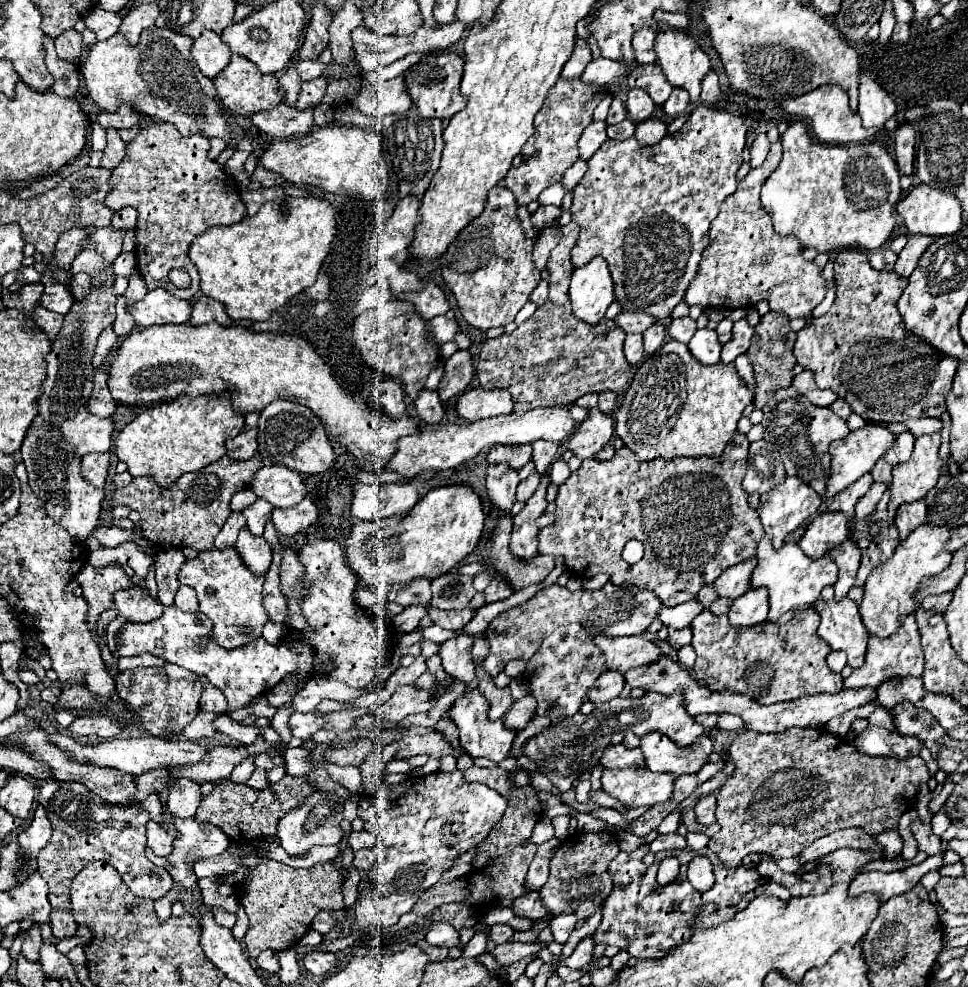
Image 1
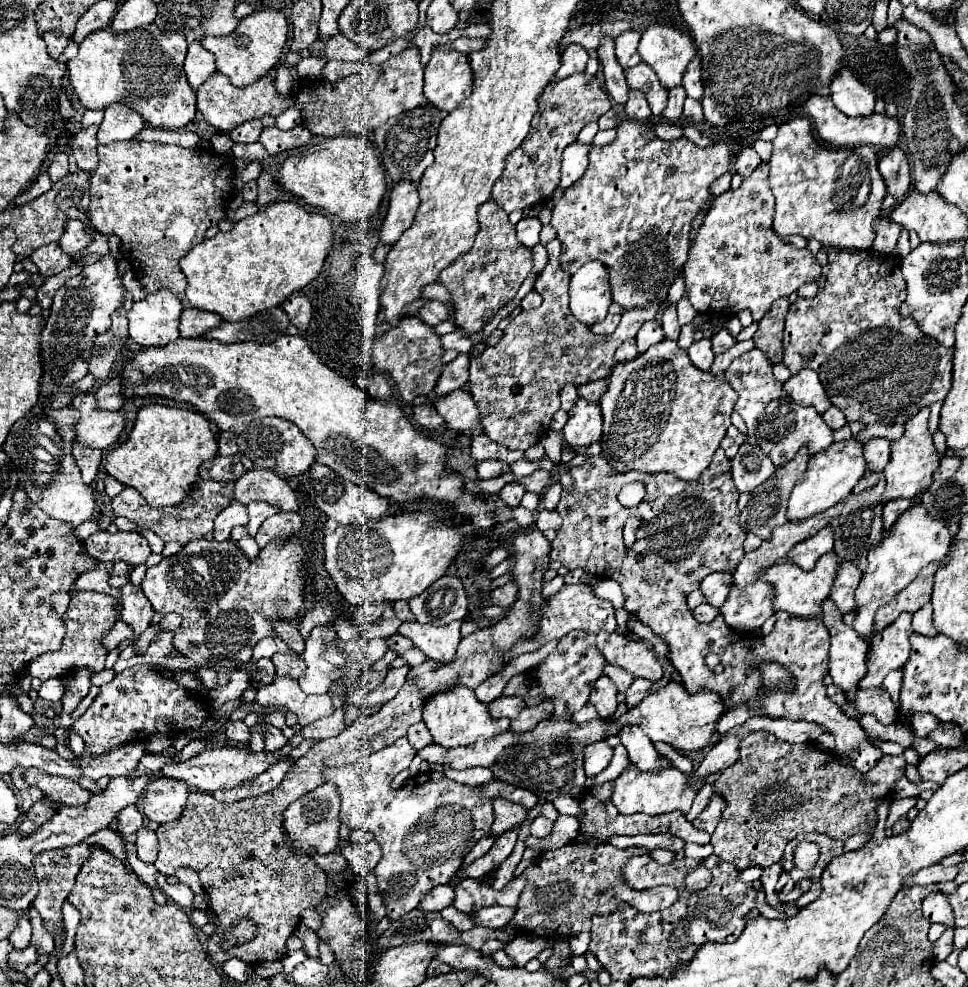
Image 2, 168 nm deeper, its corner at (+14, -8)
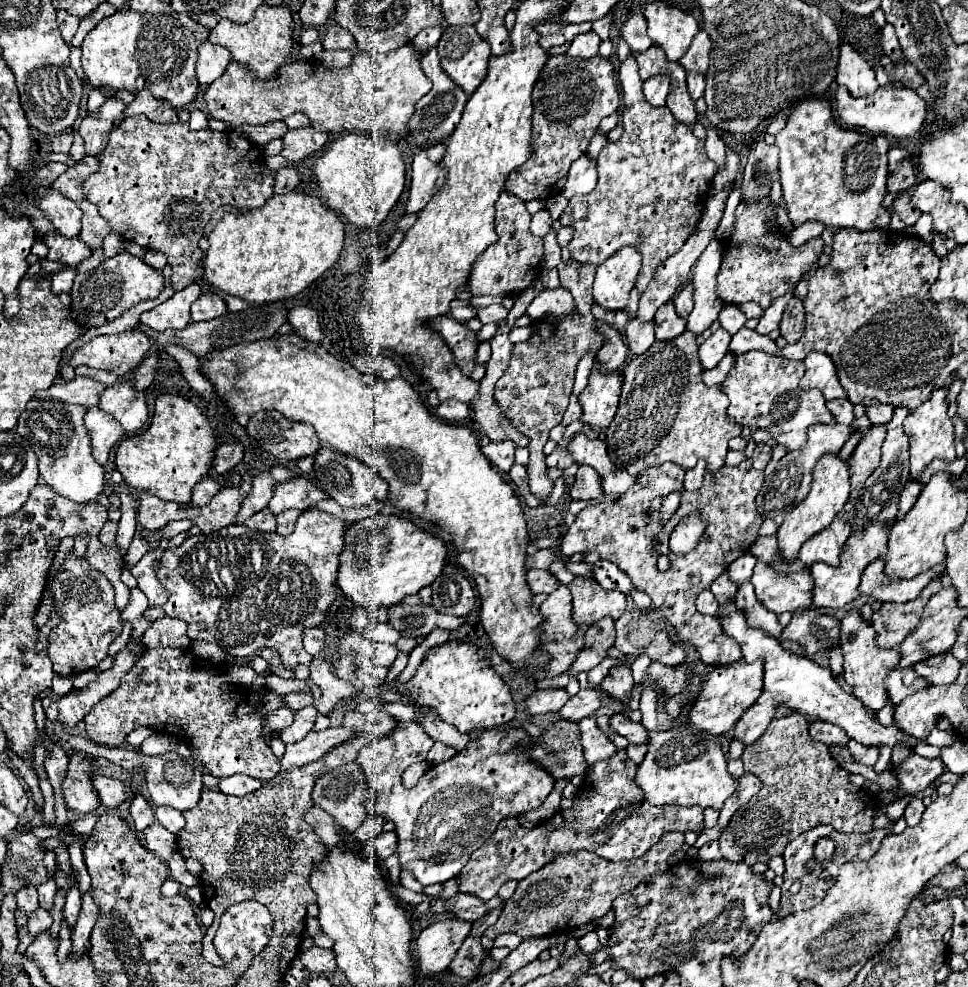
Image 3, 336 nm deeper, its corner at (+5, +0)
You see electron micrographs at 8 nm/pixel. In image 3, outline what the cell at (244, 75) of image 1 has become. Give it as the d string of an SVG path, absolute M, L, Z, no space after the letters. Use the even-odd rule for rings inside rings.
M408 43L404 47L398 47L394 51L380 53L380 55L356 51L354 63L344 69L328 69L328 67L322 67L318 61L294 61L294 63L284 65L278 71L276 79L268 79L268 81L256 79L250 69L232 61L228 65L228 69L224 71L224 75L208 87L206 103L208 103L210 115L214 119L220 119L232 127L266 125L270 121L286 119L288 115L294 115L294 113L306 113L310 117L312 127L318 131L326 131L326 133L390 131L390 133L406 137L410 115L414 115L414 105L430 89L432 89L432 83L430 83L430 79L426 79L424 71L420 69L420 59L414 53L412 45Z

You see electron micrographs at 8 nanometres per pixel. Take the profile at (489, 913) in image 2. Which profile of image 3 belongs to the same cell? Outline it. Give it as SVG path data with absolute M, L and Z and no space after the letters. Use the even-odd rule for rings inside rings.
M456 893L446 901L446 911L464 921L478 921L488 913L482 899L466 893Z

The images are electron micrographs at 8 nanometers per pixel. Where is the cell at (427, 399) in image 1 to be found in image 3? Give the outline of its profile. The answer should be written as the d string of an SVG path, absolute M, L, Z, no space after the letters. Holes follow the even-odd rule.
M442 401L434 409L434 413L438 417L454 423L454 421L462 421L462 419L466 419L470 415L470 405L468 403L462 403L462 401Z

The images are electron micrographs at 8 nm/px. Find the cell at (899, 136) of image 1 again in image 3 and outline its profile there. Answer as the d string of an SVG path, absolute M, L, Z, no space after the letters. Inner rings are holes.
M890 149L888 153L888 193L902 193L916 185L916 165L906 149Z

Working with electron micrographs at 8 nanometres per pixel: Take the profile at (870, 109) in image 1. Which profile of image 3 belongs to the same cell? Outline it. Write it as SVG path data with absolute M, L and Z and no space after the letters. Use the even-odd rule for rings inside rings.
M848 43L840 45L840 61L836 69L836 83L848 87L850 95L854 97L872 95L878 89L872 65L866 59L862 59Z

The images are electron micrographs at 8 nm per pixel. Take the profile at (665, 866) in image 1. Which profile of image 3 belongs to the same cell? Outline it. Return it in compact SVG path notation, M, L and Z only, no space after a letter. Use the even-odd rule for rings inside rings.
M668 831L660 841L638 859L630 861L606 861L590 851L574 851L558 855L552 863L544 865L540 871L528 875L518 883L514 895L506 901L506 907L500 919L484 931L484 937L494 941L502 933L516 933L524 939L530 937L548 937L558 933L568 933L580 925L598 921L610 907L612 901L632 891L648 875L662 875L668 869L668 857L684 845L684 833Z

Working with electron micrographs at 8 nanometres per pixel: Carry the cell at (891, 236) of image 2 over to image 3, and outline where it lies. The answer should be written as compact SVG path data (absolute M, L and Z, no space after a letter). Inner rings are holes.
M902 193L902 195L898 195L896 199L894 199L894 211L900 215L900 219L904 221L904 225L906 227L912 227L916 221L918 221L918 217L922 215L922 211L918 211L918 209L914 209L914 205L910 203L910 195L908 193Z

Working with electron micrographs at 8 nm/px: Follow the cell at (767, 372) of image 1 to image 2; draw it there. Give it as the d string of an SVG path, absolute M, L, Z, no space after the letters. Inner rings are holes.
M779 299L777 303L773 303L769 313L759 321L759 329L753 337L755 347L765 351L765 355L769 355L773 365L781 363L783 359L781 341L783 341L783 323L785 323L787 311L789 311L787 299Z

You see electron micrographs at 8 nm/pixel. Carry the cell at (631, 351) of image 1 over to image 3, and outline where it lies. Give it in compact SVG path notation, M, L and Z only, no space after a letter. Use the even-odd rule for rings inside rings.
M634 317L624 329L626 345L634 355L642 355L654 343L654 321L642 321Z

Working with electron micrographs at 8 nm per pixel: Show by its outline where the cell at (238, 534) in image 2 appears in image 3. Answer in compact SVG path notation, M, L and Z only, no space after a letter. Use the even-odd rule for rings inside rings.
M264 507L262 511L254 513L254 515L246 521L246 527L256 529L256 531L276 531L276 517L270 515L270 509L268 509L268 507Z

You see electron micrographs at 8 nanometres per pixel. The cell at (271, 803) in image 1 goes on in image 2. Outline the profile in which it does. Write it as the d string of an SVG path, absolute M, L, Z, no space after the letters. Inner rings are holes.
M537 527L519 531L509 547L509 557L513 561L513 583L517 583L519 595L513 607L507 611L505 619L461 639L457 647L457 657L451 665L441 665L437 661L427 659L423 665L411 667L405 685L393 697L393 701L385 703L371 717L349 725L345 731L341 731L341 735L317 741L297 761L293 771L285 775L281 785L275 787L271 793L265 793L255 799L243 799L237 803L221 803L213 799L211 793L191 793L181 817L173 823L163 823L157 829L157 871L165 877L173 877L181 867L191 867L199 873L199 881L209 897L209 909L221 929L209 939L207 945L207 953L211 955L211 961L215 965L221 965L232 957L241 957L241 961L245 961L247 965L285 957L285 941L297 929L301 911L317 907L323 901L327 889L327 875L321 867L317 867L317 863L309 855L291 853L289 839L285 839L285 835L281 833L283 809L301 795L323 785L325 779L321 773L325 767L341 767L355 763L357 759L361 759L361 753L369 755L377 749L391 745L399 737L405 737L407 727L421 721L421 709L429 695L435 695L437 691L449 691L457 685L475 689L487 677L501 671L501 653L507 651L519 637L531 635L533 627L537 625L537 609L543 605L541 571L545 571L549 565L549 551L549 541ZM241 919L249 919L255 925L255 939L243 943L241 947L225 951L221 947L223 935L231 931Z

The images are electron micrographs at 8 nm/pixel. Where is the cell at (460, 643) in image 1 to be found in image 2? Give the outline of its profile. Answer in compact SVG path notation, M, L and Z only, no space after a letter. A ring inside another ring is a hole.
M413 621L413 623L403 623L397 633L401 633L403 637L409 637L413 645L419 647L429 659L449 665L455 659L457 645L461 641L459 627L461 627L461 621L453 621L443 627L421 625Z

